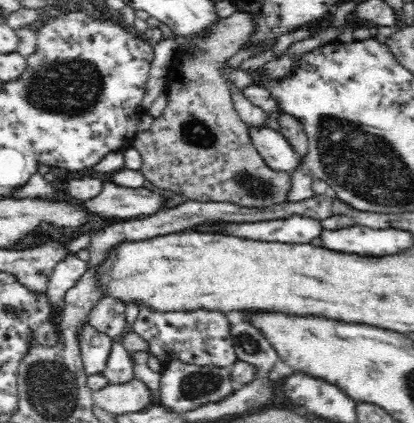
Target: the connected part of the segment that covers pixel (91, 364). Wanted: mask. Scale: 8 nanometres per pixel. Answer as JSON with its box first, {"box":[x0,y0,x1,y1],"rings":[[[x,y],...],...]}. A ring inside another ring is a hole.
{"box":[77,319,113,375],"rings":[[[88,319],[82,324],[77,339],[85,372],[88,375],[99,374],[106,367],[113,339],[90,326]]]}

